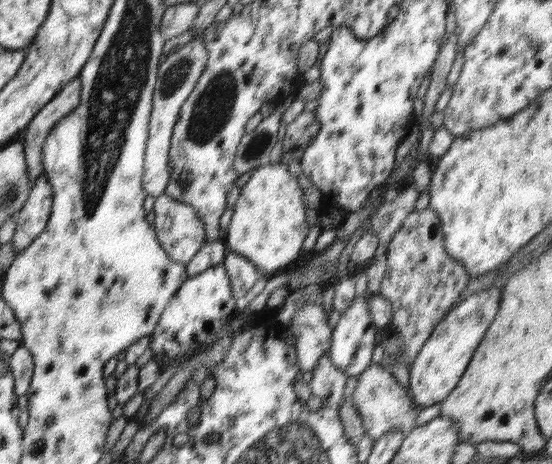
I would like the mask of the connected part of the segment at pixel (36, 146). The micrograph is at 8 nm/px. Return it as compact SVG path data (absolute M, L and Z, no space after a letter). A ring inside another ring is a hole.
M75 77L59 93L46 103L27 124L25 139L23 139L24 154L30 181L34 181L43 171L43 144L53 130L67 114L71 113L80 102L81 83Z

